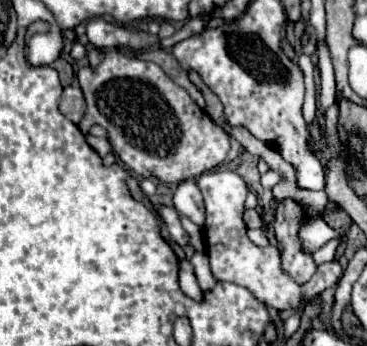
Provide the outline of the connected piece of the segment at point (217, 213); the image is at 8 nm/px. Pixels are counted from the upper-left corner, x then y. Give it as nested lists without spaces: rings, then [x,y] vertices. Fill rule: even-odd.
[[[235,170],[223,172],[205,172],[197,178],[197,186],[205,198],[207,206],[207,222],[205,222],[205,238],[207,238],[207,254],[211,260],[211,272],[217,280],[227,280],[239,286],[249,288],[259,300],[277,310],[295,310],[305,296],[305,300],[319,296],[325,288],[337,284],[341,278],[341,266],[337,260],[331,260],[319,266],[317,274],[309,284],[299,286],[289,274],[281,268],[281,252],[277,246],[259,247],[247,238],[247,230],[243,224],[243,204],[247,196],[247,184]]]

